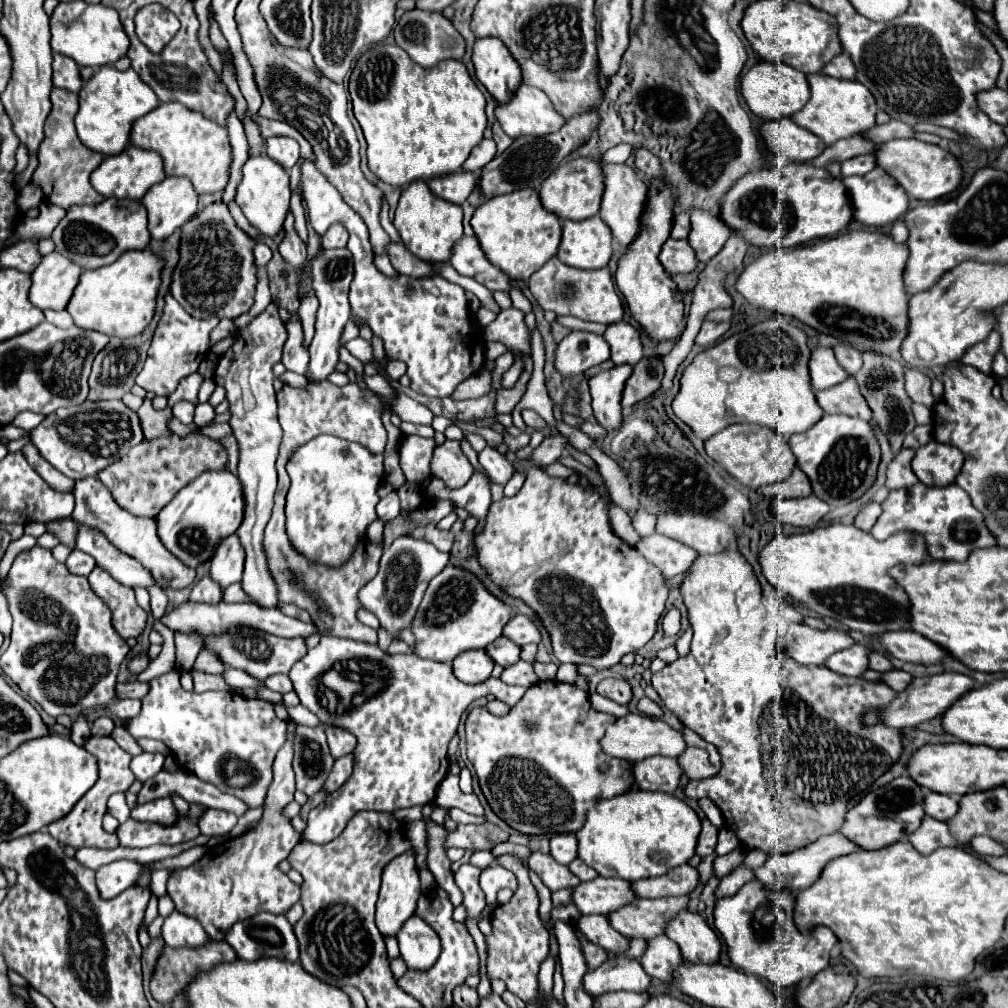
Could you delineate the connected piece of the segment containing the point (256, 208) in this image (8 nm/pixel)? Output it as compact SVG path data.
M261 154L261 156L251 156L243 168L241 168L241 182L237 186L237 194L235 194L235 202L239 204L239 208L243 210L245 218L259 228L261 234L265 236L275 236L285 220L285 214L289 210L289 174L285 168L281 168L281 164L277 164L275 160L269 160L269 156Z

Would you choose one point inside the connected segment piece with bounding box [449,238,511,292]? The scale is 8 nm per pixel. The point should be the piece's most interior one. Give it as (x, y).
(468, 259)

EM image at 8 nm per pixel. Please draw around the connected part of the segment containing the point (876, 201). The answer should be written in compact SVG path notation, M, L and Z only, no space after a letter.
M875 168L863 176L849 176L843 182L851 194L851 200L853 200L853 220L861 222L863 226L881 228L881 226L893 224L905 216L909 198L905 194L905 190L881 168Z

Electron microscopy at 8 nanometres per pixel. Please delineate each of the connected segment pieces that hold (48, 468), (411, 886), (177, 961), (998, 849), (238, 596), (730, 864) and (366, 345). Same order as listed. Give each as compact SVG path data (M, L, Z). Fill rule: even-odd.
M27 444L27 446L23 448L23 454L25 454L27 462L33 466L33 470L35 470L51 488L55 488L55 490L59 490L59 492L73 492L75 480L65 478L65 476L63 476L61 472L57 472L49 462L45 462L45 460L41 458L41 454L37 452L37 448L33 448L33 444Z
M407 850L399 854L395 860L391 860L383 870L383 882L381 882L381 892L377 900L377 916L375 916L375 922L381 934L395 936L401 924L415 912L419 896L421 896L421 886L419 886L419 870L415 864L415 852Z
M209 940L201 948L169 948L169 946L165 946L163 956L159 958L153 980L151 980L153 998L159 1002L171 1002L173 996L177 994L177 990L185 988L193 980L193 976L197 976L199 972L207 972L209 968L215 968L221 962L235 962L235 960L237 960L237 954L227 942Z
M976 836L970 843L971 848L978 855L990 855L995 857L1006 856L1005 848L987 836Z
M235 582L223 590L223 600L227 602L245 602L245 590L241 588L241 582Z
M737 848L737 850L733 850L733 852L725 854L725 856L717 856L715 864L713 864L715 876L721 878L721 876L729 874L733 868L737 868L743 862L743 858L745 858L745 850L743 848Z
M357 337L347 342L344 346L363 364L366 364L373 359L373 349L370 341L366 341L361 337Z

